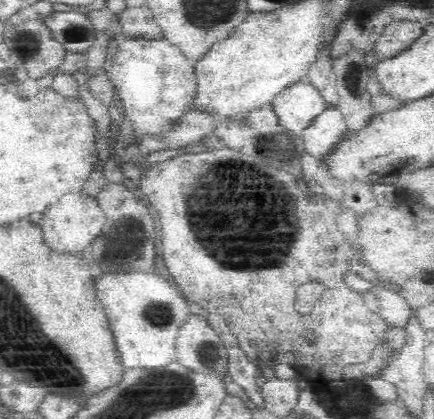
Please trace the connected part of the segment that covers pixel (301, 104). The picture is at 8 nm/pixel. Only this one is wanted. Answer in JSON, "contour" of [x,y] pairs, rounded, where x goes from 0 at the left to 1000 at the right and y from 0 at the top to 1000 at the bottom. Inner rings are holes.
{"contour":[[[705,189],[652,212],[624,248],[650,303],[684,322],[756,260],[737,217]]]}

